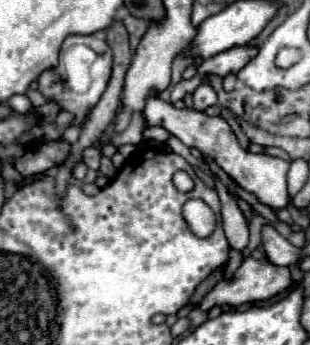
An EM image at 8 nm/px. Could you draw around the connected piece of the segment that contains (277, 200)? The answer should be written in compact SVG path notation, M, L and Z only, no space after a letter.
M158 95L146 99L144 115L146 115L147 125L164 127L174 137L178 137L182 143L186 143L188 147L196 147L198 151L210 155L218 163L218 167L222 167L242 189L246 189L248 193L256 195L256 199L260 203L264 203L266 207L270 207L274 211L288 207L288 199L290 197L288 197L288 191L286 191L286 173L290 169L290 161L284 161L284 159L278 159L278 157L270 157L270 155L254 155L254 153L244 151L238 145L236 135L232 133L230 125L220 115L218 117L210 117L204 111L176 109L172 103L162 101Z

